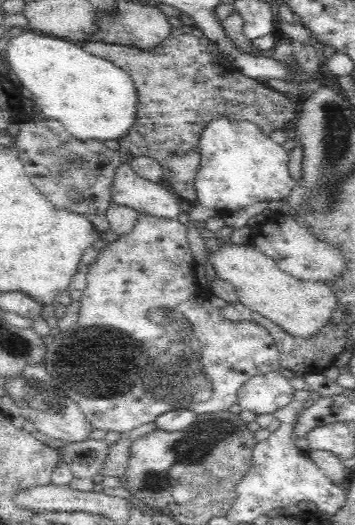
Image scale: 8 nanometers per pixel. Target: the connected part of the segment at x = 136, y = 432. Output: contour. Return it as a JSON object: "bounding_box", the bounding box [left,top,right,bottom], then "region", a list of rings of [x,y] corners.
{"bounding_box":[100,422,156,479],"region":[[[150,422],[138,426],[136,429],[121,433],[120,440],[116,441],[116,443],[110,447],[108,459],[106,459],[106,463],[104,463],[104,467],[102,467],[100,474],[102,476],[112,476],[122,479],[124,475],[126,475],[126,471],[128,471],[132,443],[139,437],[156,429],[155,423]]]}

